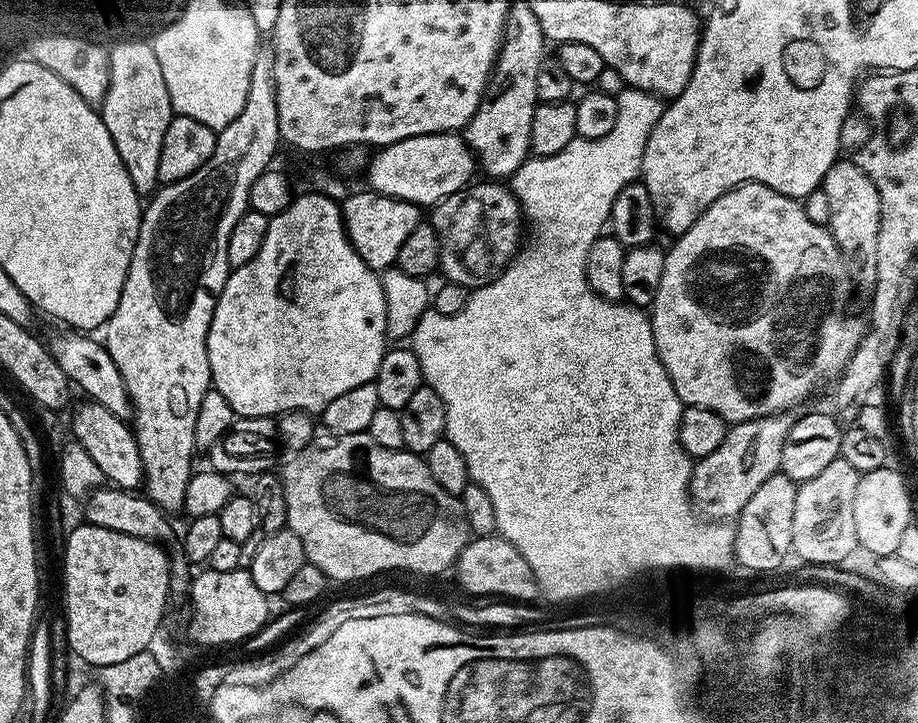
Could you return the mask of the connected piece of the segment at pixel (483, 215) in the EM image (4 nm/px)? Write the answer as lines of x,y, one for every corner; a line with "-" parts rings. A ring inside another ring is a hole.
473,182
464,188
461,192
450,194
446,199
441,200
439,204
431,209
432,216
430,216
430,223
434,226
434,230
438,234
438,242
440,243
440,267
439,271
444,272
443,279
450,284
460,284
463,288
475,290
484,284
489,284
495,276
499,276
513,260
516,259
518,253
522,248
522,240
520,244
520,227
525,227
526,221
520,211
520,202
517,200
516,195
512,193
511,187
504,182
484,182
488,184
479,184

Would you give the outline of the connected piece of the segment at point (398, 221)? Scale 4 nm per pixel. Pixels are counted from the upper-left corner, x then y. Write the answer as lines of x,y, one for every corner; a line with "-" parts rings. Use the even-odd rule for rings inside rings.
371,190
353,191
341,203
343,227
347,230
348,240
354,246
357,257
366,262
374,272
393,267
402,248
402,242
410,236
412,230
422,222
421,207
405,200
392,199
388,195
380,195
-
409,212
411,216
406,216

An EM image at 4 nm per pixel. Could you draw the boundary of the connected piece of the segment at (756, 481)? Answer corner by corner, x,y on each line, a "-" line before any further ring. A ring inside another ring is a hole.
791,411
780,412
777,416
763,416
729,427
726,438
718,450
699,457
692,466
692,481
688,494
701,517
724,522
739,517
740,511
750,502
754,490
780,471
782,446
786,446
786,434
790,434
794,416

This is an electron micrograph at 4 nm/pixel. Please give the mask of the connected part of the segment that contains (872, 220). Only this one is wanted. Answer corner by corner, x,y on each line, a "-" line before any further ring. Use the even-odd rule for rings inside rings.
837,159
836,163
830,166
822,185
826,198
830,198
830,218
826,227
831,232
836,247
845,257
857,256
860,260
871,261
878,246
878,230
882,214
878,186
856,165
855,159
844,159

